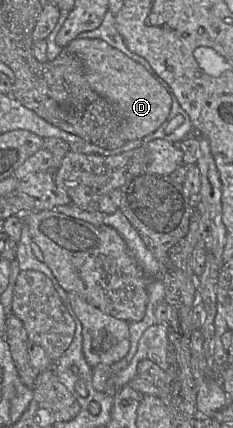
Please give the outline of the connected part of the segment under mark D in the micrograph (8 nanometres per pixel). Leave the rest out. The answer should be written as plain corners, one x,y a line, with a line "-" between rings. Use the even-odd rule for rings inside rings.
75,38
66,47
81,60
90,88
113,106
126,142
155,132
166,120
171,110
171,96
142,65
102,39

